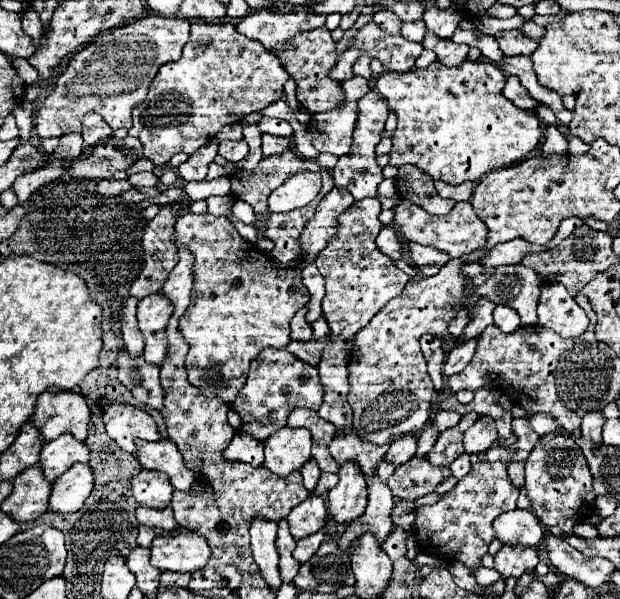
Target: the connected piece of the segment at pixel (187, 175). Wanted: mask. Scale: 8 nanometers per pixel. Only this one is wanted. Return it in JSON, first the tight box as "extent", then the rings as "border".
{"extent":[177,141,217,181],"border":[[[211,141],[207,147],[199,149],[185,163],[181,163],[177,167],[177,175],[183,181],[203,181],[207,175],[207,165],[215,159],[215,155],[217,155],[217,143]]]}

